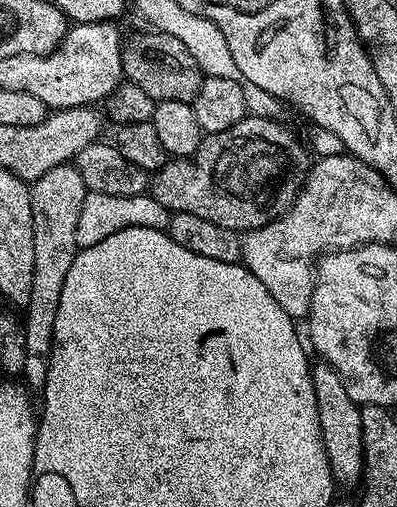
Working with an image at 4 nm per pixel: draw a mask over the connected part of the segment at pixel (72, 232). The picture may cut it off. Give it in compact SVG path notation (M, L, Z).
M74 164L49 168L31 186L31 207L33 208L33 292L29 302L33 304L58 304L61 298L61 284L65 284L65 272L73 264L77 247L77 220L89 191L81 172Z

